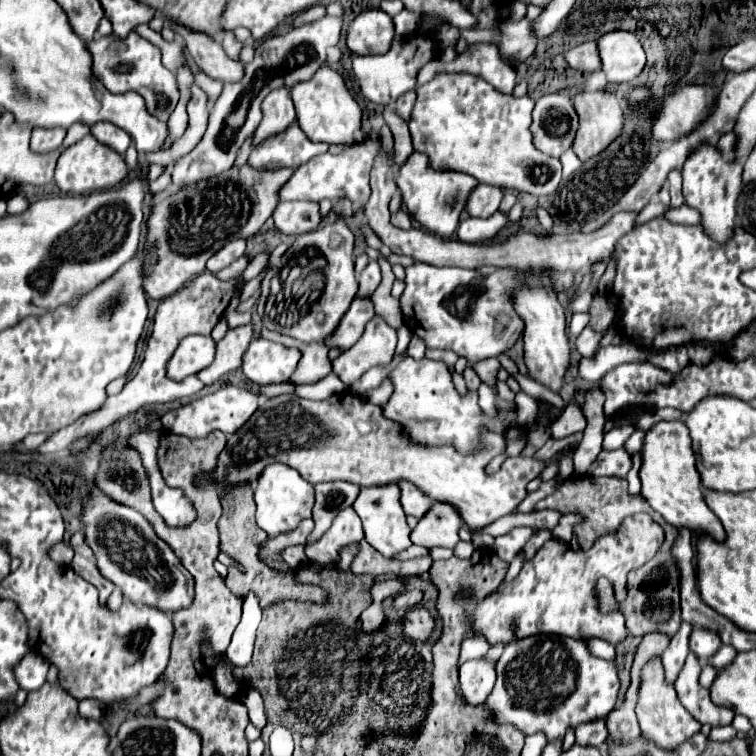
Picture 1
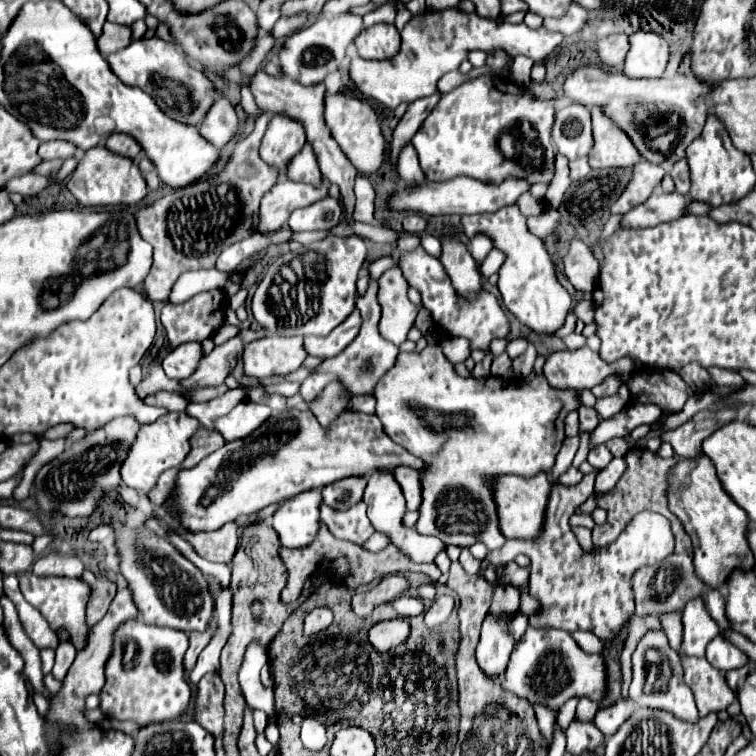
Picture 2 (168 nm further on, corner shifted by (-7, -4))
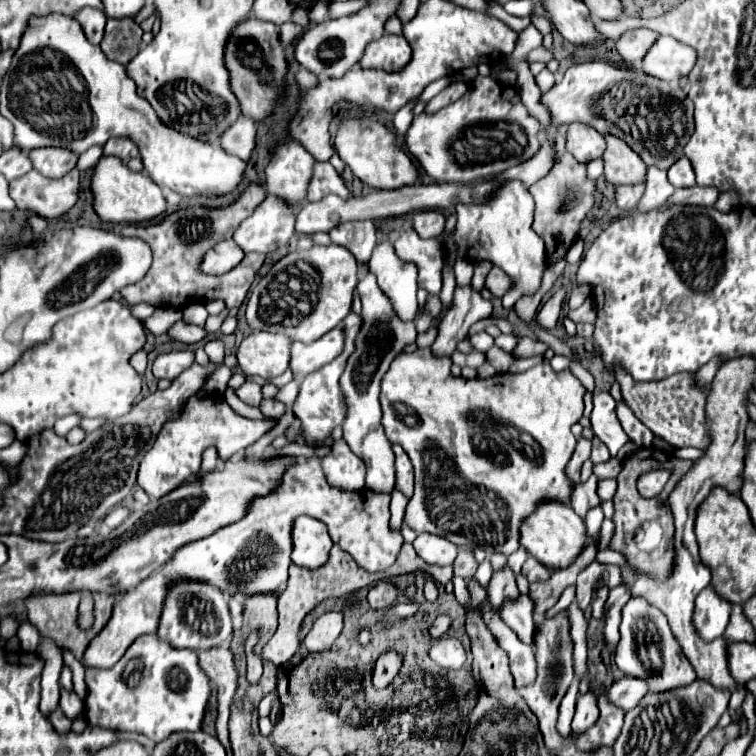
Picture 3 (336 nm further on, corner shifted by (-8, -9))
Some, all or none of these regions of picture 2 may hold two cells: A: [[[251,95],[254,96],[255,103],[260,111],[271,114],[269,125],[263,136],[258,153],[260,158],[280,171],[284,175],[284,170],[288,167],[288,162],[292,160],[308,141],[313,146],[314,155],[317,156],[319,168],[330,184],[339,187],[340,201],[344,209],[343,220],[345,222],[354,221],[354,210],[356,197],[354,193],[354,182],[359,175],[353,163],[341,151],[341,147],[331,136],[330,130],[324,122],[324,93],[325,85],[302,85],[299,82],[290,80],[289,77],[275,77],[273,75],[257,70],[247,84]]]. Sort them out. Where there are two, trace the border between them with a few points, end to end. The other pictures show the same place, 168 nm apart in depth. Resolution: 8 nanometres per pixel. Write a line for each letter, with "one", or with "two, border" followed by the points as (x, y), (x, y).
A: two, border (271, 115), (286, 114), (294, 118), (304, 128), (305, 137), (308, 140)

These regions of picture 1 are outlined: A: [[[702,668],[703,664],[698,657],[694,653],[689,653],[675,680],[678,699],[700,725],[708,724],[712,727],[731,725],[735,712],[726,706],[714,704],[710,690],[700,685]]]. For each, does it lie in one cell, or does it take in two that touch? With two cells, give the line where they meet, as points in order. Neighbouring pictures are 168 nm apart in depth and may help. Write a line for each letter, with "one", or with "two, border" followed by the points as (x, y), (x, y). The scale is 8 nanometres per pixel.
A: one

